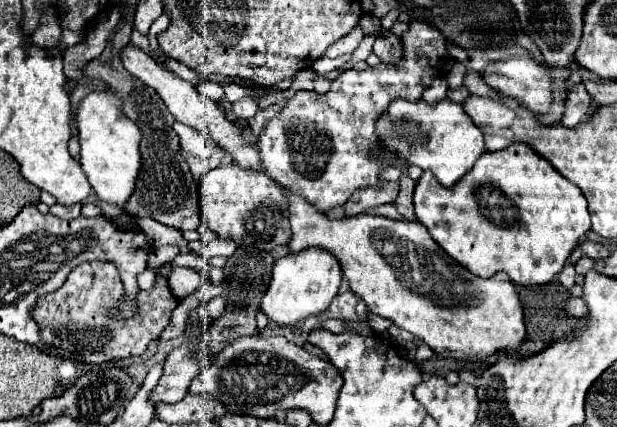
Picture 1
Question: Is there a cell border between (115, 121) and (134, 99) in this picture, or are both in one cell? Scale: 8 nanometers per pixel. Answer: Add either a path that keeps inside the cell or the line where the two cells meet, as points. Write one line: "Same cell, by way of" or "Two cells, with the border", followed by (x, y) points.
Two cells, with the border (107, 87), (112, 88), (124, 100), (123, 112), (125, 116), (130, 118), (141, 131), (141, 170)

